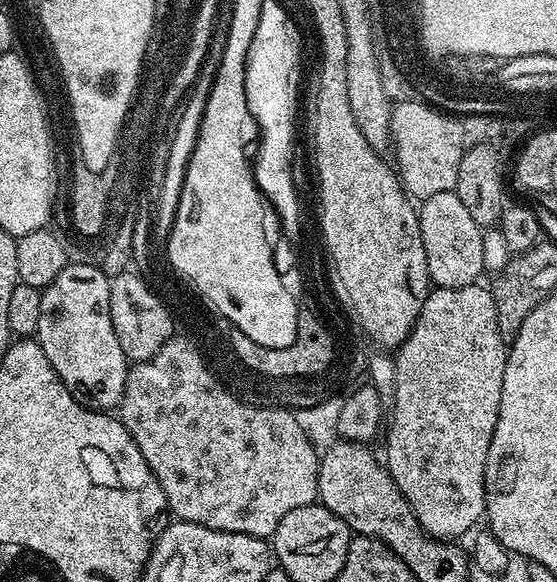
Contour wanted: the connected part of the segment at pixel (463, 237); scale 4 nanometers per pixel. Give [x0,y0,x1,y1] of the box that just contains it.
[418,190,483,289]

